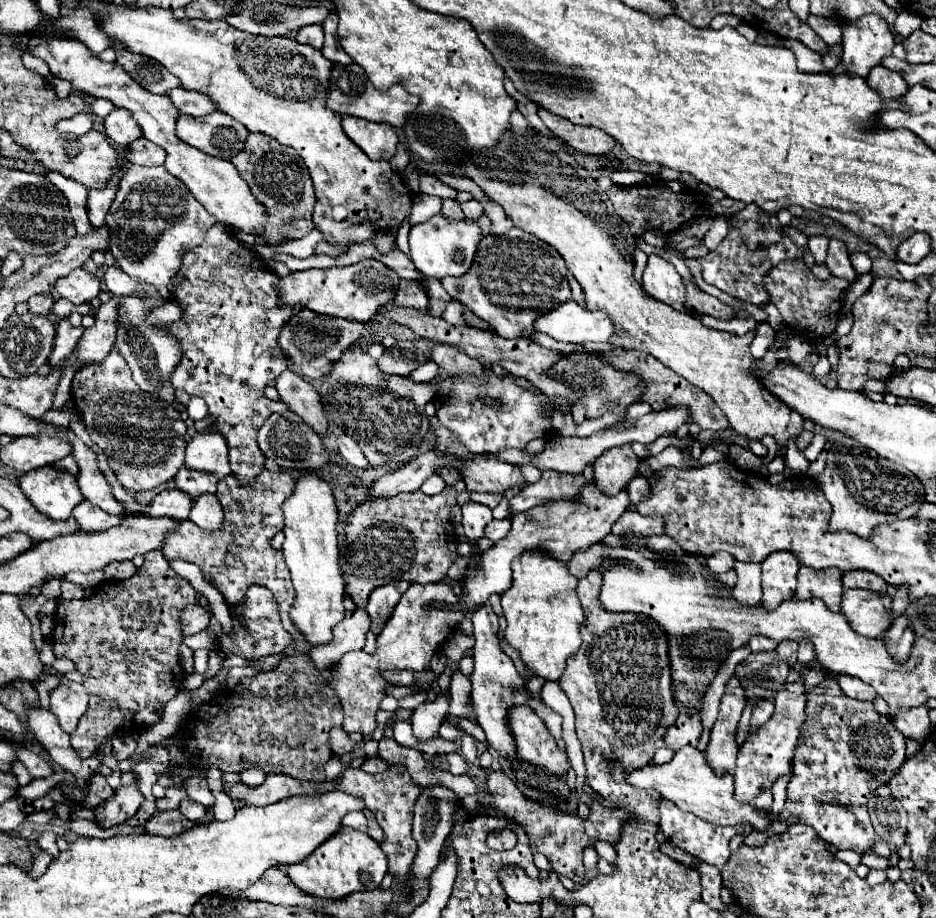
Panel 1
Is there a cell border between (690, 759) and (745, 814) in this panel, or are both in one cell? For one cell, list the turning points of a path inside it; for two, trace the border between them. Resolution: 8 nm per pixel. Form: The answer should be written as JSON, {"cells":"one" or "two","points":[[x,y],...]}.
{"cells":"one","points":[[718,803]]}

